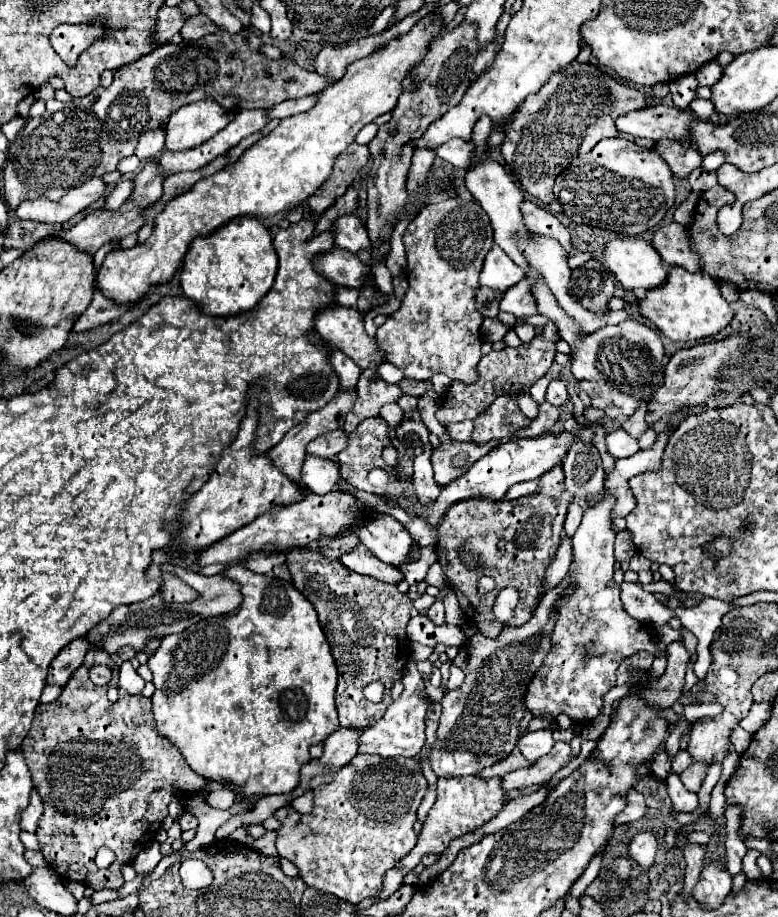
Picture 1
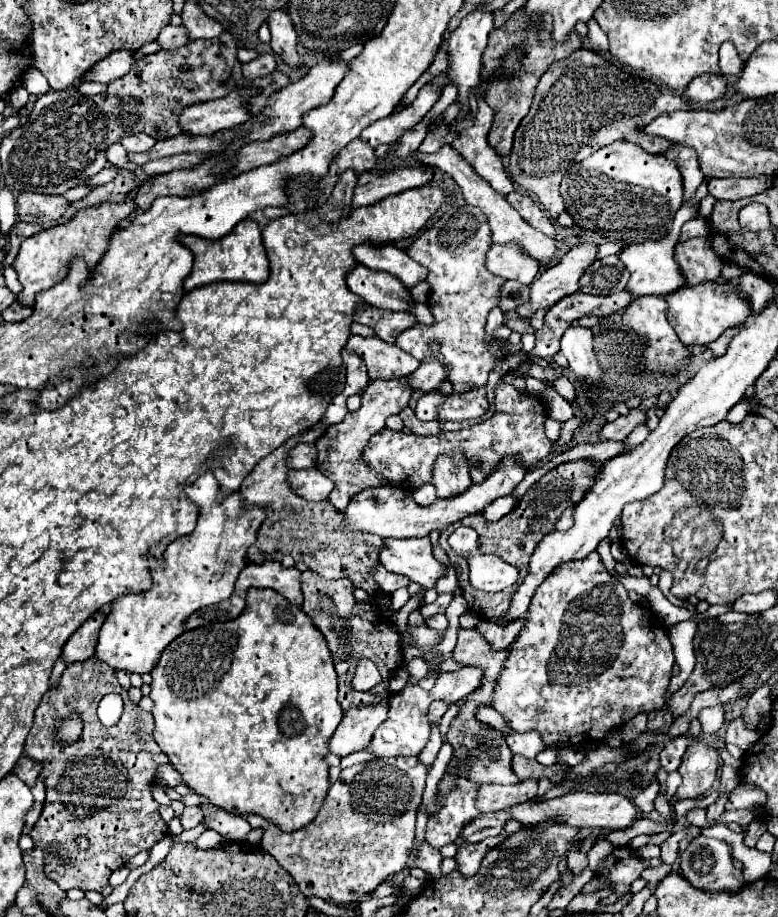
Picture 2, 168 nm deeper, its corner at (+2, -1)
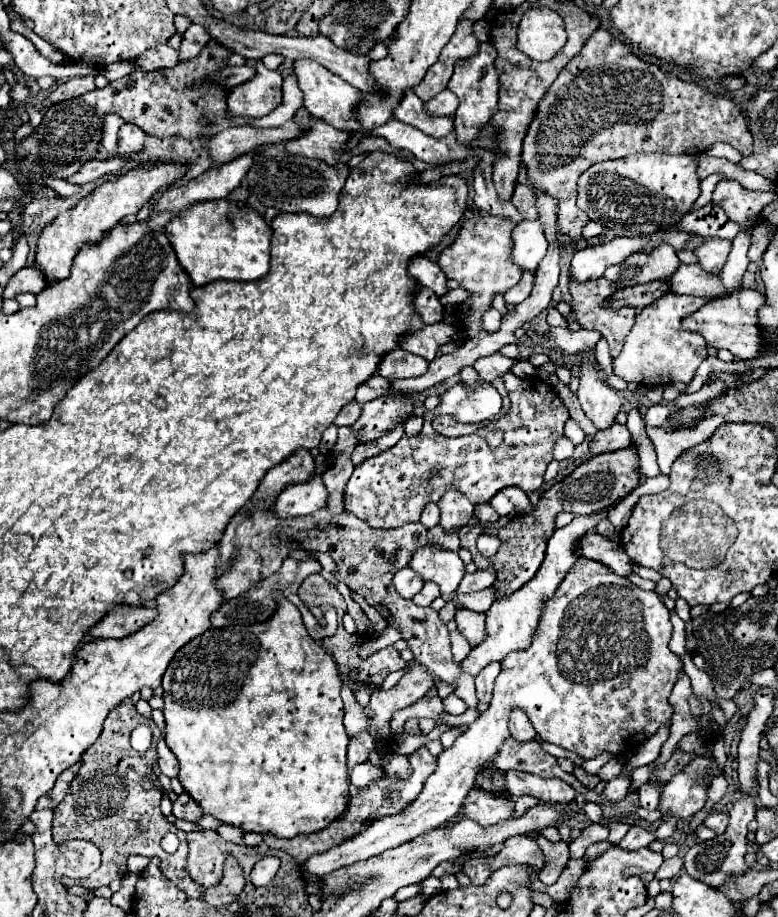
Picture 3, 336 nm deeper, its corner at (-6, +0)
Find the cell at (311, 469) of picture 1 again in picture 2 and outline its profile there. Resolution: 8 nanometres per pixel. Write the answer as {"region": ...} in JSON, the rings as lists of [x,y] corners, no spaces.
{"region":[[[299,469],[299,471],[289,471],[287,481],[293,493],[307,501],[323,501],[329,497],[333,485],[319,473],[319,469]]]}

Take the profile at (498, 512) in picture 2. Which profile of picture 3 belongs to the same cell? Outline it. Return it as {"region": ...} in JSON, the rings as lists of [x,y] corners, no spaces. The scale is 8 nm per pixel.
{"region":[[[481,504],[475,508],[475,514],[479,516],[479,520],[483,522],[497,522],[499,520],[499,514],[489,506],[489,504]]]}

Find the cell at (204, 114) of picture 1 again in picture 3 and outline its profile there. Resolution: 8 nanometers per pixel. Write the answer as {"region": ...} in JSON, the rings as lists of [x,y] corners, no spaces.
{"region":[[[255,60],[257,76],[235,86],[229,94],[227,112],[231,116],[261,118],[281,104],[281,74],[267,70],[261,60]]]}

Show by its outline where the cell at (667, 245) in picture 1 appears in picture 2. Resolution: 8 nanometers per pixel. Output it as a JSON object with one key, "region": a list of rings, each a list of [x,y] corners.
{"region":[[[695,237],[675,245],[675,261],[687,279],[687,285],[701,285],[719,277],[723,259],[713,251],[709,237]]]}

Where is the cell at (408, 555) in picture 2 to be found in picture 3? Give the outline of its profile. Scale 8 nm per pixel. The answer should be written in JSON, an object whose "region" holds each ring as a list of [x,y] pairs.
{"region":[[[431,542],[413,552],[409,568],[415,570],[423,580],[435,582],[443,596],[453,594],[465,574],[465,564],[457,556],[457,552],[443,550],[441,546]]]}

